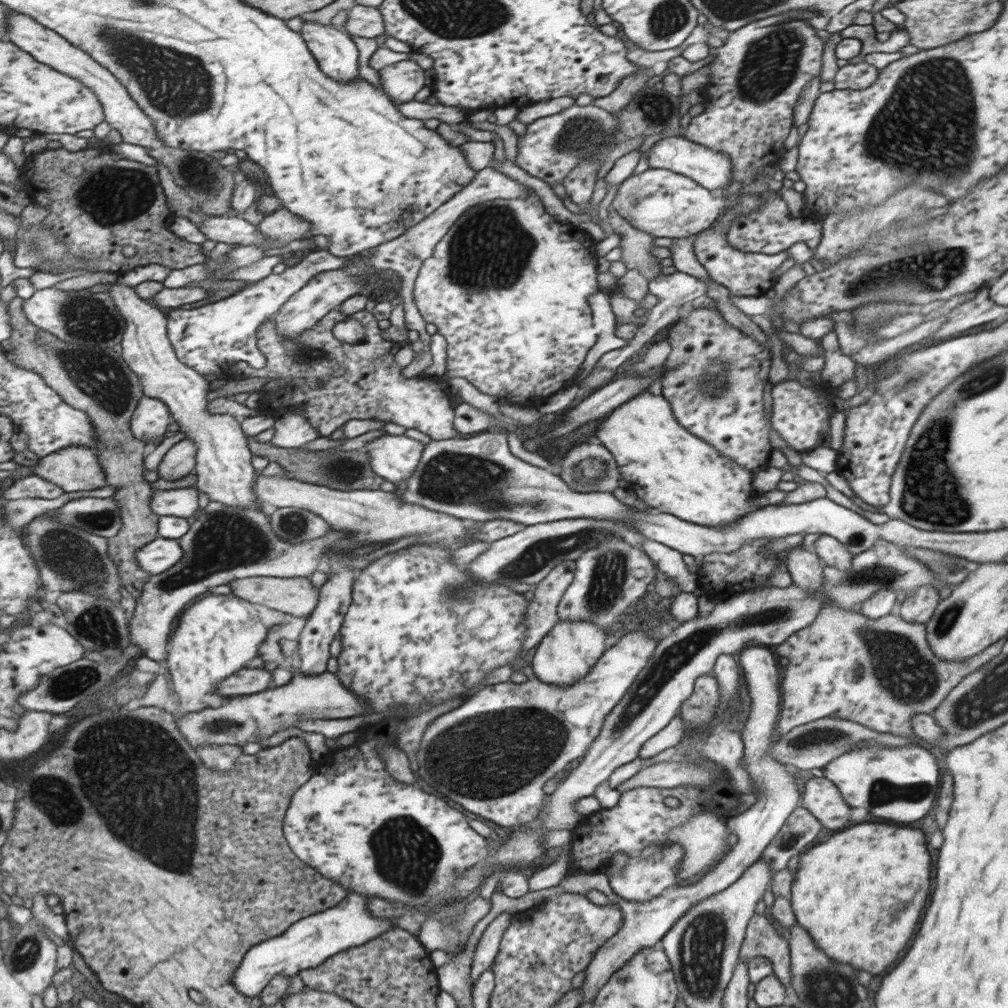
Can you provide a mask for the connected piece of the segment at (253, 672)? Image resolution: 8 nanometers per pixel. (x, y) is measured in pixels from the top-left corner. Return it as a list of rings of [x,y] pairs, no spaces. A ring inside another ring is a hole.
[[[244,668],[228,677],[216,687],[216,693],[232,698],[252,695],[268,690],[273,686],[272,672],[266,668]]]

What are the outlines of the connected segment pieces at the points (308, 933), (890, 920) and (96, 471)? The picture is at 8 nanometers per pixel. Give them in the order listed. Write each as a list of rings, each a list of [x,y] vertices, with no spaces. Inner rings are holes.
[[[358,892],[350,893],[334,908],[304,917],[291,924],[280,936],[260,942],[248,951],[238,968],[233,972],[231,982],[236,990],[246,996],[259,996],[264,987],[279,974],[293,976],[300,971],[322,964],[330,956],[348,948],[360,946],[395,924],[390,918],[375,918],[369,912],[368,903],[372,896]]]
[[[858,824],[834,834],[824,844],[811,847],[800,857],[794,873],[789,901],[795,922],[808,931],[816,947],[824,950],[826,956],[850,964],[854,970],[868,968],[866,972],[874,976],[874,972],[880,974],[892,966],[910,942],[928,900],[932,860],[920,830],[886,824]]]
[[[72,445],[41,458],[34,475],[56,483],[63,492],[94,490],[106,486],[106,475],[100,467],[95,451]]]

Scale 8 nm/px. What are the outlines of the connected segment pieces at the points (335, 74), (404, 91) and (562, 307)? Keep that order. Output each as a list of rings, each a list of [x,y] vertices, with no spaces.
[[[305,20],[300,34],[326,76],[339,82],[359,78],[359,50],[343,28]]]
[[[401,60],[378,70],[384,92],[396,104],[412,101],[426,86],[426,76],[415,60]]]
[[[535,193],[528,197],[510,200],[497,199],[476,204],[470,210],[466,210],[462,214],[462,218],[456,220],[456,224],[440,239],[432,256],[424,260],[413,288],[413,297],[422,319],[426,323],[436,325],[438,327],[437,333],[447,340],[447,369],[445,373],[449,377],[462,376],[480,392],[497,398],[509,398],[512,403],[538,398],[548,399],[557,390],[565,388],[564,382],[568,382],[578,372],[586,354],[598,340],[594,326],[592,326],[592,311],[588,304],[588,296],[599,290],[596,272],[598,256],[595,251],[596,241],[584,233],[577,226],[554,219],[546,212],[544,204]]]

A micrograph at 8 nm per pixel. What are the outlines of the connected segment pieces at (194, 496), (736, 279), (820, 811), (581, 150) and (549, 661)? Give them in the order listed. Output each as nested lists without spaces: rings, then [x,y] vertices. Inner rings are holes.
[[[196,486],[181,489],[159,490],[153,489],[150,508],[158,516],[170,516],[188,518],[198,515],[198,490]]]
[[[744,194],[738,197],[736,206],[728,208],[711,228],[698,234],[695,240],[694,254],[697,255],[696,260],[708,271],[711,280],[728,287],[732,295],[764,295],[777,280],[773,272],[778,270],[788,258],[785,253],[779,255],[763,255],[762,253],[744,254],[739,249],[734,249],[731,244],[728,244],[726,232],[736,222],[736,218],[740,218],[744,214],[750,214],[750,212],[756,212],[762,204],[764,204],[762,194]]]
[[[814,777],[806,783],[802,806],[810,811],[826,828],[838,830],[850,824],[850,807],[837,786],[824,777]]]
[[[575,102],[560,113],[544,116],[527,124],[526,134],[519,138],[515,164],[530,176],[536,176],[548,185],[563,183],[581,160],[596,156],[604,161],[616,144],[626,139],[615,116],[594,104],[579,106]]]
[[[559,620],[538,643],[532,657],[532,669],[540,681],[556,687],[578,683],[586,677],[606,650],[606,630],[591,620]]]

